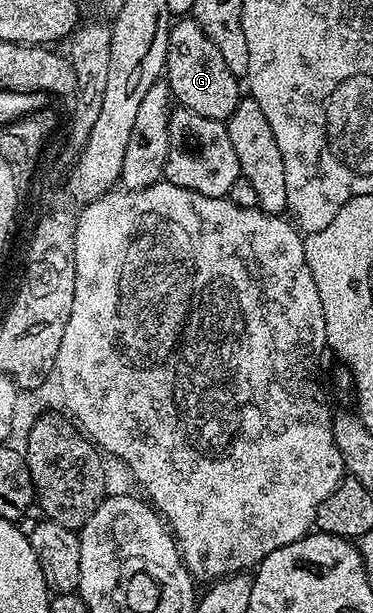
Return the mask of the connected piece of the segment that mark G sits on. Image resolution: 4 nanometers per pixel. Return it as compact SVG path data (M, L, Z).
M182 17L166 39L166 76L164 82L170 88L171 96L191 115L221 119L225 121L236 107L240 98L239 76L233 75L224 65L220 51L200 29L193 17Z

